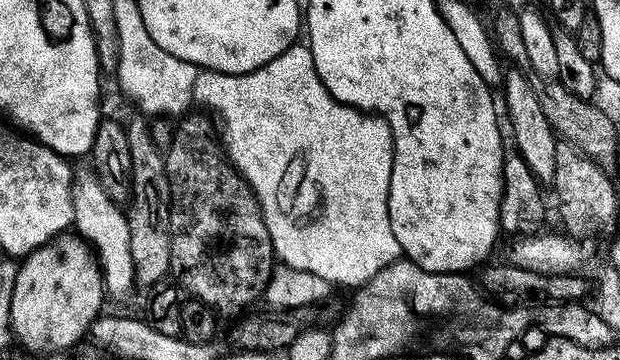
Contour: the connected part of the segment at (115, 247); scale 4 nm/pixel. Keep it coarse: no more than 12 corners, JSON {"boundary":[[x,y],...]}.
{"boundary":[[93,171],[78,172],[73,225],[105,292],[135,290],[131,231]]}

